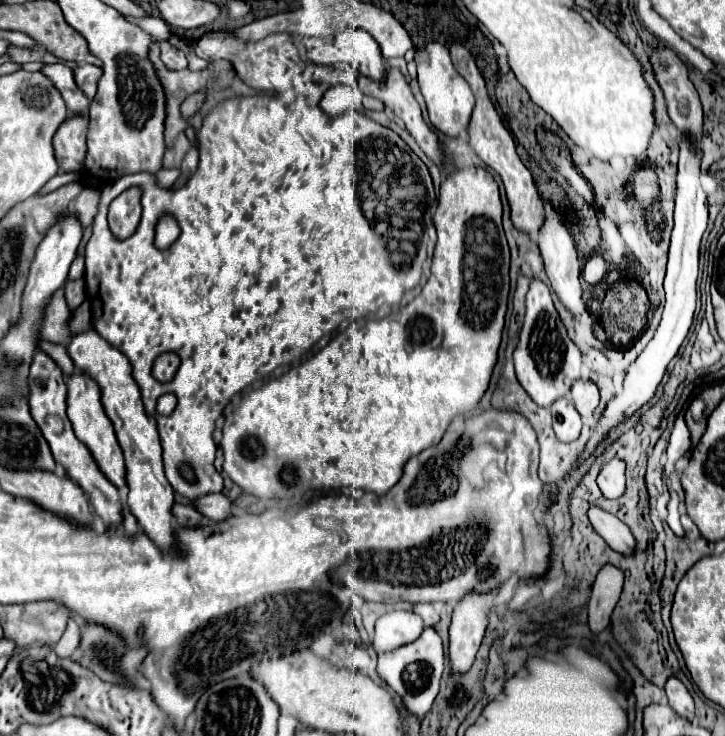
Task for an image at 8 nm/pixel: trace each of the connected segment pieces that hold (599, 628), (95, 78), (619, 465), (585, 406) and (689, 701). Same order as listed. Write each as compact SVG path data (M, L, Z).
M605 566L595 584L593 584L593 594L587 606L589 612L589 628L593 634L603 632L609 626L609 616L619 600L623 586L623 574L621 570L617 572L615 566Z
M83 64L83 66L75 68L73 74L75 74L75 82L83 90L83 94L87 98L93 98L95 92L97 92L97 82L99 82L99 76L101 76L101 68L97 68L93 64Z
M615 458L605 464L597 476L597 486L605 498L619 498L625 492L625 462Z
M575 380L571 386L571 398L581 416L593 414L593 410L599 406L599 390L591 380Z
M669 678L665 684L669 706L685 720L693 720L693 698L679 678Z

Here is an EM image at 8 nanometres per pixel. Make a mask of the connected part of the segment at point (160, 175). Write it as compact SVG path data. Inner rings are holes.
M163 168L161 172L157 172L155 176L157 176L157 180L159 180L159 184L161 186L165 186L165 188L171 188L173 186L173 182L179 178L179 170L169 170L169 168Z

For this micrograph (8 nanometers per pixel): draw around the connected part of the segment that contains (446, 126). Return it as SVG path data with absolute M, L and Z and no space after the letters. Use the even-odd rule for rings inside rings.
M431 42L427 46L416 49L415 63L417 72L419 72L421 94L425 98L425 104L429 110L429 120L431 120L433 128L449 138L457 138L461 134L461 130L467 128L469 116L475 106L475 96L473 96L469 84L457 74L457 70L451 64L449 50L439 42Z

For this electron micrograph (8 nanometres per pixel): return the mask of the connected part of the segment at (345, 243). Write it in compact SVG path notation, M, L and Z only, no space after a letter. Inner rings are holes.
M297 56L297 62L301 62L301 78L297 78L295 90L268 92L266 95L255 95L253 98L233 98L233 100L221 102L205 118L203 128L199 132L199 168L197 168L195 176L183 188L179 188L177 192L161 188L161 192L169 192L169 196L165 196L165 210L173 212L179 226L181 226L181 236L177 238L177 242L171 248L157 250L153 246L153 228L149 226L149 174L131 174L131 176L123 176L123 178L101 188L99 210L97 210L95 220L93 220L93 234L91 234L87 250L85 250L85 258L87 258L85 286L87 286L87 300L91 300L91 310L93 310L93 328L111 346L115 346L117 350L121 350L129 358L129 362L133 366L133 378L141 388L145 410L147 410L147 414L151 414L157 420L161 446L163 446L165 476L167 476L169 484L181 496L185 496L187 500L195 500L197 496L207 494L207 492L221 492L223 490L223 478L219 476L219 472L213 466L215 450L217 450L217 446L213 442L213 430L215 430L215 422L223 414L223 408L229 404L229 400L235 394L239 394L243 388L251 386L255 380L265 378L275 368L279 368L283 364L291 364L293 360L299 360L315 342L319 342L323 338L325 330L335 332L341 326L343 320L365 318L371 312L377 312L383 304L387 304L387 306L399 304L403 294L407 290L413 290L423 276L423 264L427 259L427 254L425 254L425 240L427 240L427 236L425 236L425 212L427 212L429 200L435 200L435 190L433 190L433 182L431 182L431 176L427 172L427 166L413 154L413 150L393 130L389 130L389 144L385 144L385 152L381 152L381 156L385 156L385 160L381 160L381 164L377 164L377 168L355 168L355 164L369 164L369 160L365 160L365 156L373 156L373 152L369 152L369 148L373 148L373 144L377 144L377 122L373 122L371 118L363 116L355 110L345 110L345 114L339 114L339 116L325 114L321 110L319 102L321 102L323 94L331 86L335 86L335 76L339 76L339 72L333 70L331 66L315 66L315 64L307 64L299 58L300 56ZM131 186L139 186L143 190L143 200L141 200L143 216L141 216L141 222L139 222L135 234L125 238L125 240L119 240L109 230L107 208L109 208L109 200L117 198L123 190L127 190ZM361 200L369 200L367 204L375 204L375 206L379 204L381 206L379 210L377 208L373 210L373 216L369 216L373 226L381 224L379 236L369 226L367 218L363 216ZM165 352L173 352L181 360L171 382L159 382L159 380L153 378L153 362L157 360L157 356L161 356ZM167 392L173 392L179 402L177 402L177 408L173 410L171 416L161 416L161 414L157 414L155 406L157 406L157 398L167 394ZM183 464L191 466L191 470L195 474L193 482L189 482L181 474Z

